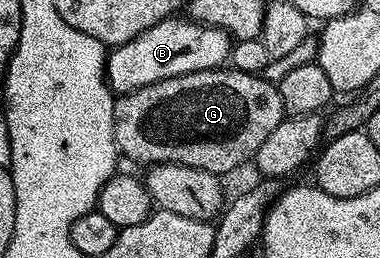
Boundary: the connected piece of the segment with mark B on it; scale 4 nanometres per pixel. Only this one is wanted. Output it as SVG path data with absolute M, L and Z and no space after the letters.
M169 18L158 22L154 26L150 26L150 30L138 34L138 38L125 44L117 44L107 53L106 79L114 93L133 92L136 88L150 86L154 82L162 82L166 78L178 78L182 74L218 68L229 59L234 41L228 33L209 24L198 24L191 18L180 19Z

